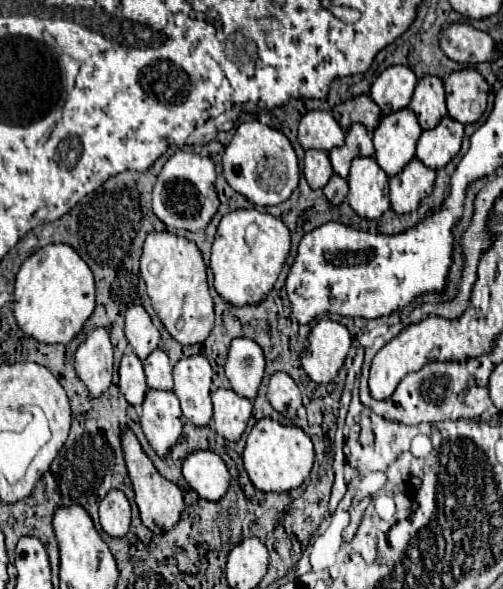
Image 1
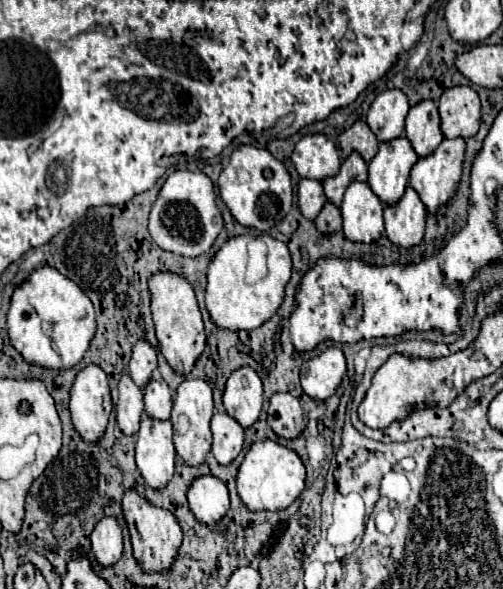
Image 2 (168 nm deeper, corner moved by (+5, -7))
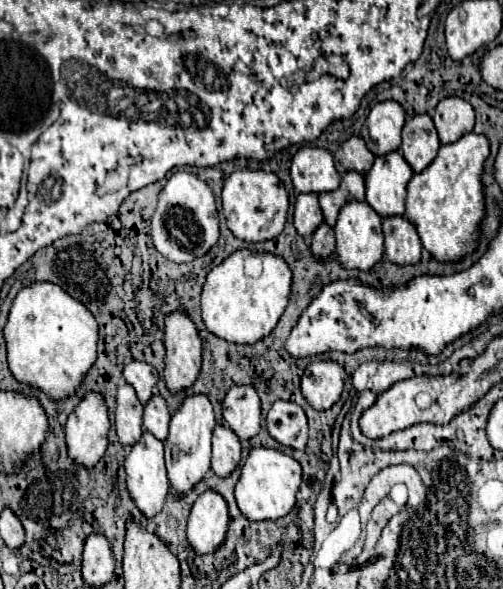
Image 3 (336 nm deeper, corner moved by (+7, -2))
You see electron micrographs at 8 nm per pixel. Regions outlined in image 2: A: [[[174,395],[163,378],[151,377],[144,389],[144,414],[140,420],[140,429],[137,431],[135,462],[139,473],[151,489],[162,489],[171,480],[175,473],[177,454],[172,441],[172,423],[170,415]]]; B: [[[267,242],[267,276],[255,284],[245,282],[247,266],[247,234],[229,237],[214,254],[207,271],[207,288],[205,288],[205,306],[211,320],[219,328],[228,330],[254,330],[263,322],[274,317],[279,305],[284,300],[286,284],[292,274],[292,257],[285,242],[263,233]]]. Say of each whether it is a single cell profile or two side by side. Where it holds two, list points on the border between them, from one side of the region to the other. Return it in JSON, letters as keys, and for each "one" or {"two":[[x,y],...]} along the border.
{"A":{"two":[[144,413],[161,420],[169,419]]},"B":"one"}

